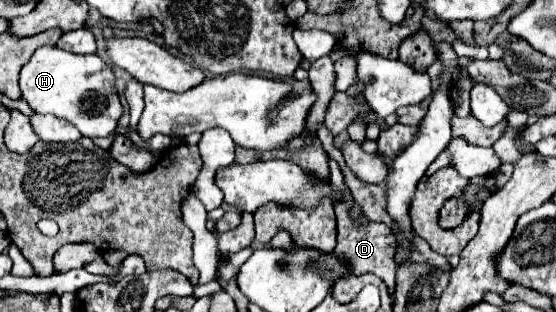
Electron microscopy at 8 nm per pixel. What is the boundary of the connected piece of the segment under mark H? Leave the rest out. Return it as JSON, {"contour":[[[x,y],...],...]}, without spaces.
{"contour":[[[42,46],[20,72],[22,98],[38,114],[54,114],[72,122],[82,136],[98,138],[114,134],[124,112],[114,86],[112,68],[96,54],[70,54],[58,46]]]}

